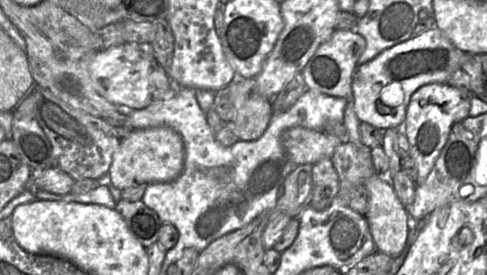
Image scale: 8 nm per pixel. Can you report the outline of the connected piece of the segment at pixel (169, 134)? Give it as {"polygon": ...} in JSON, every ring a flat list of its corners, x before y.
{"polygon":[[159,126,147,129,134,129,122,139,107,173,110,183,117,189,137,184,166,183,177,179,184,169,185,149,181,136,172,128]]}

